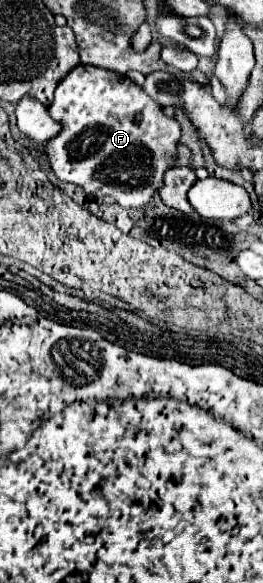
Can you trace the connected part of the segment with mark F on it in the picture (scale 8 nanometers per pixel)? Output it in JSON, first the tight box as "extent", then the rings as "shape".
{"extent":[45,64,181,208],"shape":[[[79,64],[77,68],[73,68],[57,86],[55,90],[55,100],[53,104],[49,106],[49,114],[51,118],[59,120],[61,122],[61,132],[49,142],[45,144],[45,152],[47,152],[47,158],[49,158],[49,164],[55,172],[55,176],[59,180],[65,180],[65,182],[73,182],[77,186],[83,186],[87,194],[91,196],[97,196],[97,198],[103,198],[103,196],[113,196],[113,200],[123,206],[123,208],[145,208],[149,204],[149,200],[153,198],[153,194],[161,188],[163,184],[163,174],[173,166],[173,160],[175,160],[175,146],[177,146],[177,140],[181,136],[181,128],[179,124],[173,120],[173,118],[167,118],[161,110],[161,106],[149,106],[149,96],[143,92],[143,88],[139,88],[137,84],[133,84],[127,76],[119,76],[117,72],[107,72],[105,68],[95,68],[95,66],[83,66]]]}

